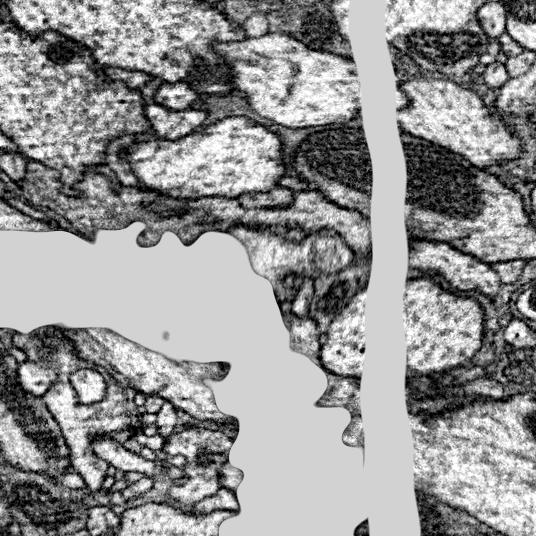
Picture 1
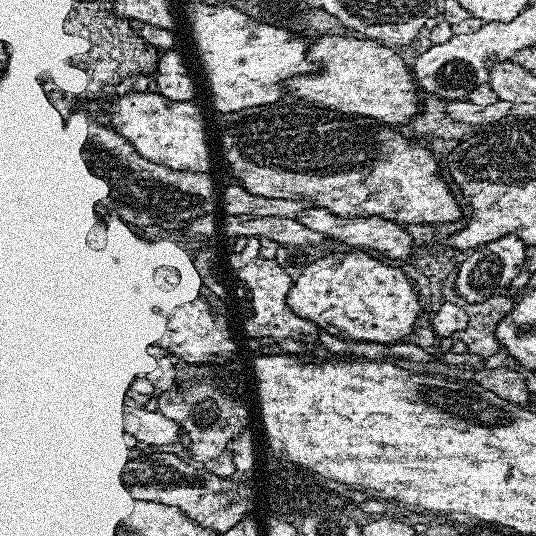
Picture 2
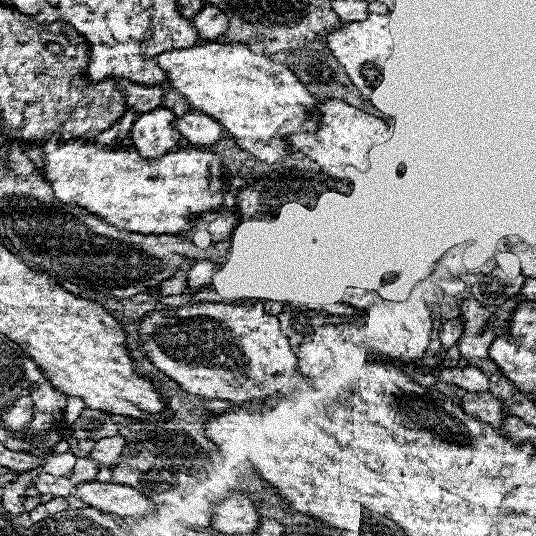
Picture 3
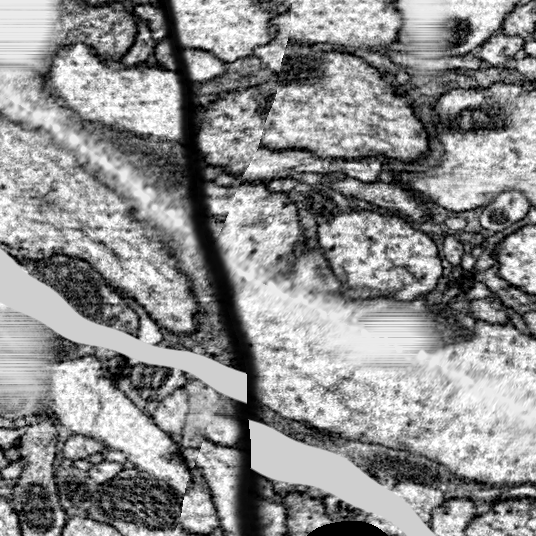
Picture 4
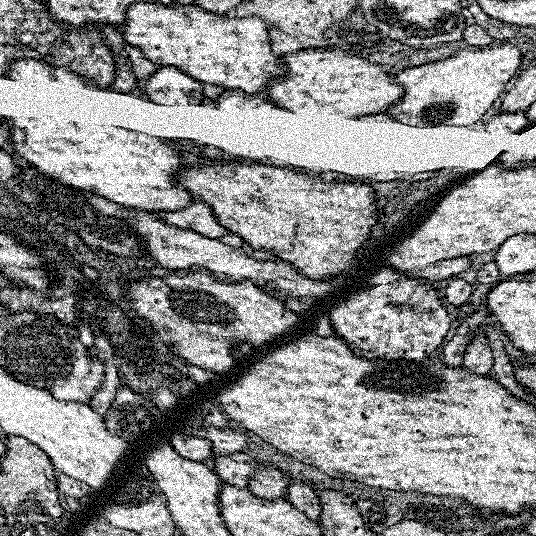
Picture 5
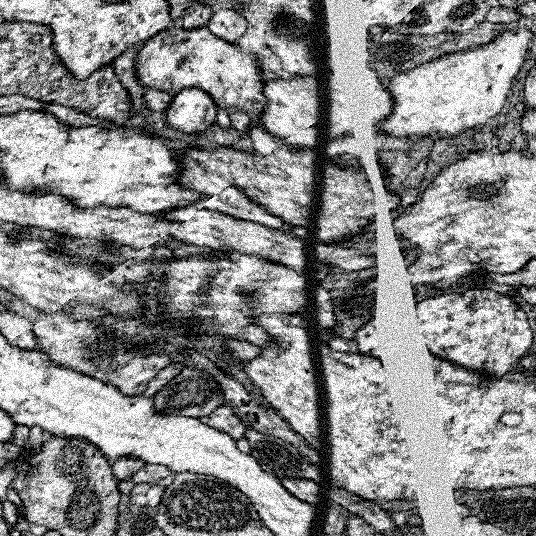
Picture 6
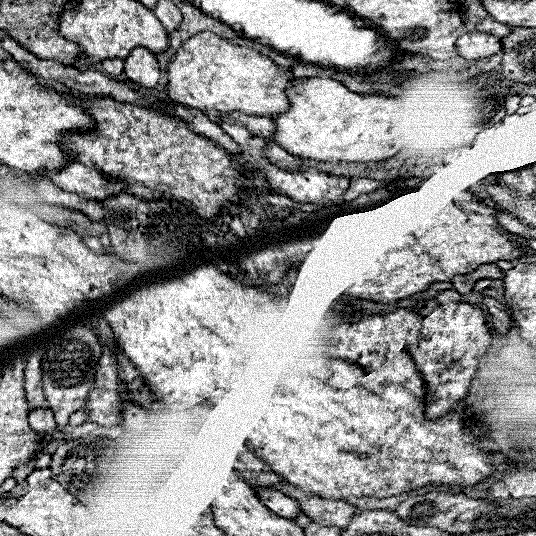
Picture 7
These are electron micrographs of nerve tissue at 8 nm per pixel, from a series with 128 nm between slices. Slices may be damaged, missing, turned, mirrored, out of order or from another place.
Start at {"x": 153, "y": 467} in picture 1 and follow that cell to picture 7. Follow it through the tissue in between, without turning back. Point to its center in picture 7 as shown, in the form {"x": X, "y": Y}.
{"x": 277, "y": 503}

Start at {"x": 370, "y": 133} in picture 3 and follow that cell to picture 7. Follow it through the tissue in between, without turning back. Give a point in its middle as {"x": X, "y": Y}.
{"x": 208, "y": 73}

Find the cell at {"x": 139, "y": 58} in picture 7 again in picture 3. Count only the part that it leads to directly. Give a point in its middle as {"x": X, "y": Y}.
{"x": 153, "y": 134}

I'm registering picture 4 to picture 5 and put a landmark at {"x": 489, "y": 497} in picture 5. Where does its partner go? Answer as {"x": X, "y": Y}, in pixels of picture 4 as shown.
{"x": 490, "y": 463}

